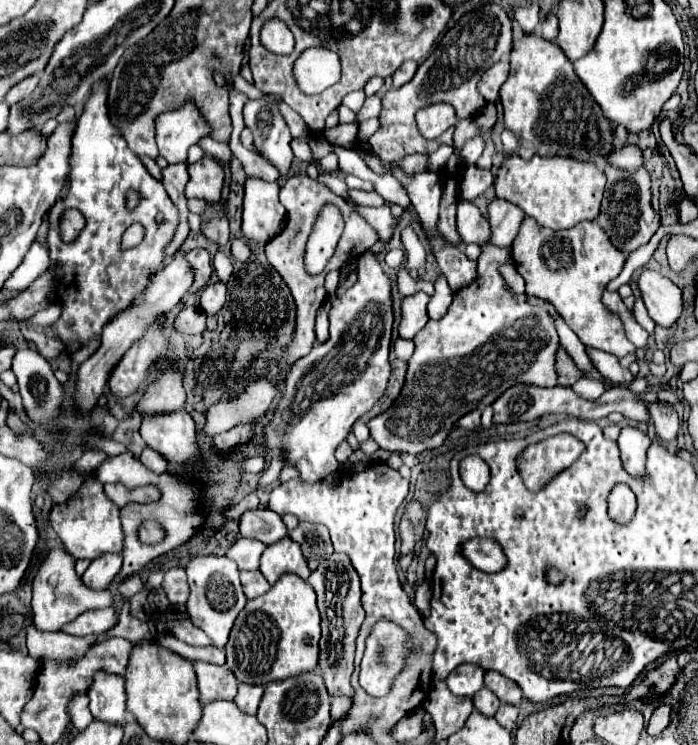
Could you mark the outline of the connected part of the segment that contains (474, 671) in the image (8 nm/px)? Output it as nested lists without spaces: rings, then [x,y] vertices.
[[[460,664],[448,678],[446,684],[456,696],[474,696],[484,686],[484,670],[476,664]]]

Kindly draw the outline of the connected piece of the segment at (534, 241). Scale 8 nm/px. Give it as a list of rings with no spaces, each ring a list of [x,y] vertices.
[[[526,216],[512,242],[512,260],[526,282],[526,294],[550,302],[586,347],[608,352],[619,359],[636,352],[636,346],[624,336],[620,318],[610,314],[600,302],[606,284],[622,272],[626,256],[614,248],[594,220],[584,220],[570,230],[550,230]]]

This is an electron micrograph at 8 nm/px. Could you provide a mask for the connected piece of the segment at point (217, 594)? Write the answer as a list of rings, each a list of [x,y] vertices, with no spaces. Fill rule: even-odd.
[[[196,556],[188,562],[186,574],[190,584],[190,598],[186,606],[190,612],[192,624],[198,624],[198,628],[202,628],[210,636],[216,648],[224,648],[238,612],[246,604],[246,596],[240,586],[236,564],[226,556]]]

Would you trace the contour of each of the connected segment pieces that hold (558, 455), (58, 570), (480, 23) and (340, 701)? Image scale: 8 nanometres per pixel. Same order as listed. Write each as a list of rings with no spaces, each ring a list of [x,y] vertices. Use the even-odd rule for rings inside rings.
[[[568,432],[526,446],[522,450],[522,456],[518,456],[518,472],[526,488],[534,492],[542,488],[542,484],[546,484],[550,476],[574,464],[574,460],[580,458],[584,448],[584,442]]]
[[[52,548],[44,558],[36,578],[34,578],[34,598],[32,598],[32,612],[34,612],[34,626],[36,630],[60,630],[64,624],[80,616],[84,610],[92,608],[106,608],[112,604],[110,592],[90,592],[78,578],[74,570],[74,558],[68,556],[66,550]]]
[[[498,4],[482,6],[466,16],[462,16],[438,42],[434,52],[418,66],[414,78],[400,86],[392,88],[382,98],[380,110],[380,128],[370,136],[372,150],[380,160],[398,162],[408,154],[430,152],[428,140],[416,128],[414,114],[418,108],[446,102],[452,104],[458,118],[470,118],[480,106],[484,106],[482,96],[478,96],[476,84],[486,68],[496,64],[512,48],[512,22],[506,16],[506,10]]]
[[[340,696],[340,698],[332,698],[332,712],[330,712],[330,716],[332,716],[332,724],[338,722],[338,720],[342,720],[344,716],[348,716],[350,706],[352,706],[352,700],[350,700],[350,698],[344,698],[344,696]]]

